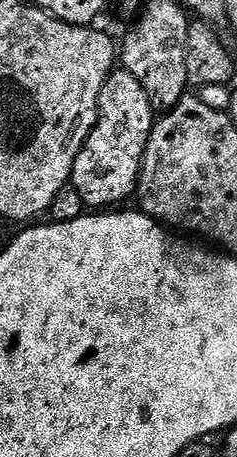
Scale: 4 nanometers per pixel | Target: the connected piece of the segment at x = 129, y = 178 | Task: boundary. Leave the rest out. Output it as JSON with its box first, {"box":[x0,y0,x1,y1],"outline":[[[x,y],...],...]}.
{"box":[71,69,155,209],"outline":[[[115,69],[107,77],[107,81],[103,85],[103,93],[99,97],[99,109],[97,110],[97,123],[91,129],[91,133],[87,137],[87,141],[83,145],[83,149],[79,153],[79,157],[75,157],[75,165],[73,166],[73,178],[71,180],[71,186],[79,191],[79,194],[85,202],[86,208],[89,209],[109,209],[112,203],[121,203],[125,198],[132,196],[137,190],[137,179],[141,175],[141,162],[145,156],[145,150],[147,149],[147,141],[149,140],[149,134],[152,133],[153,125],[155,122],[155,112],[151,101],[147,97],[147,93],[143,93],[143,85],[139,85],[139,81],[135,81],[135,77],[131,77],[131,73],[124,69]]]}

